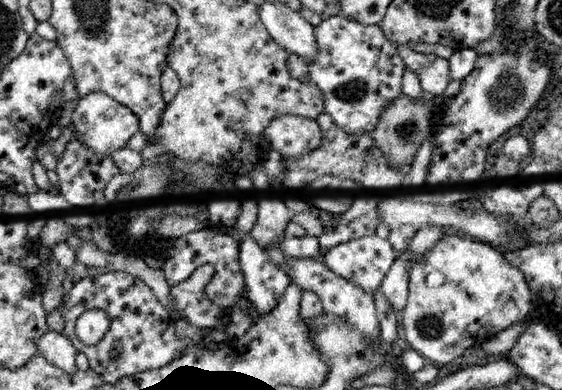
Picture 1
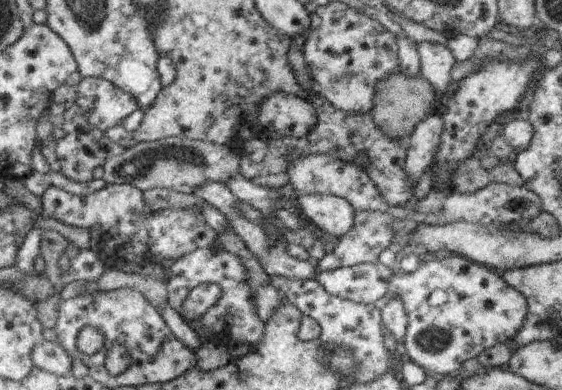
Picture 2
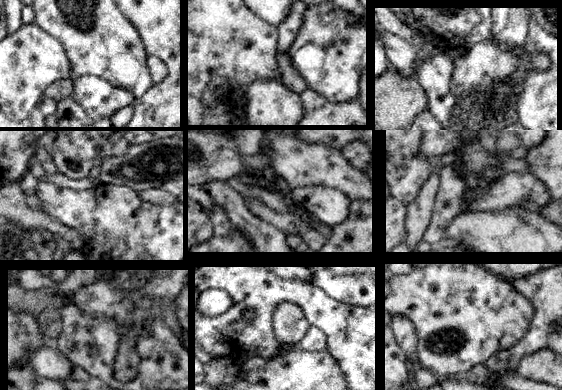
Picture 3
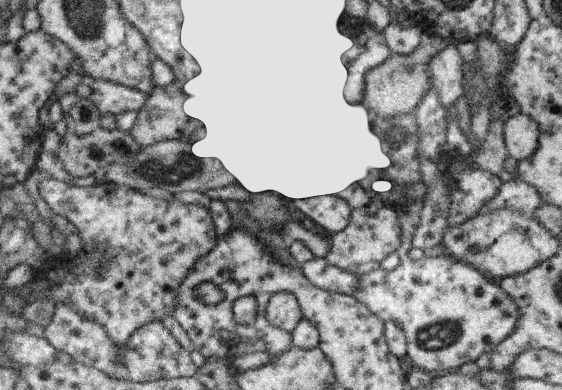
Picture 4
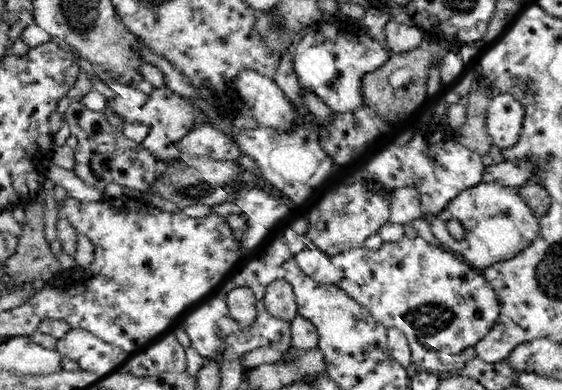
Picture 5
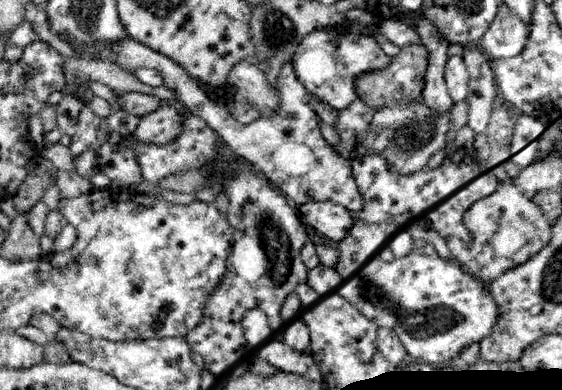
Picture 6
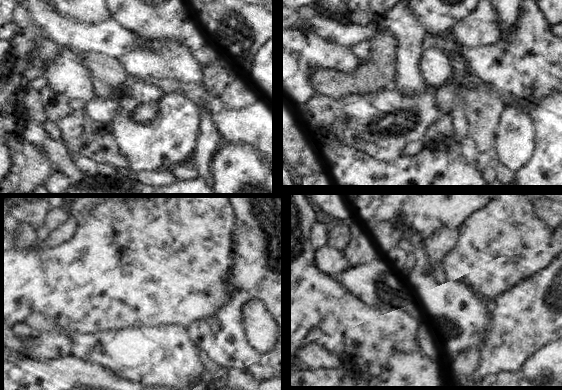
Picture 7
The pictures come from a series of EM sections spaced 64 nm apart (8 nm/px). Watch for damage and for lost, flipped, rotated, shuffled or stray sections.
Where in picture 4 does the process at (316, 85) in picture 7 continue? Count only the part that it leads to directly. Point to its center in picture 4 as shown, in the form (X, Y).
(398, 87)

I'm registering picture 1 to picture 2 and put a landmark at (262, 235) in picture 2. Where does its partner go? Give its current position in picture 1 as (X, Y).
(261, 212)

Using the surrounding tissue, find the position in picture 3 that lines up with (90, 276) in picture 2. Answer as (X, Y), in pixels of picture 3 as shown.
(97, 285)

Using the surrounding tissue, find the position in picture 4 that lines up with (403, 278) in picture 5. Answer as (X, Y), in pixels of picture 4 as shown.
(419, 294)

